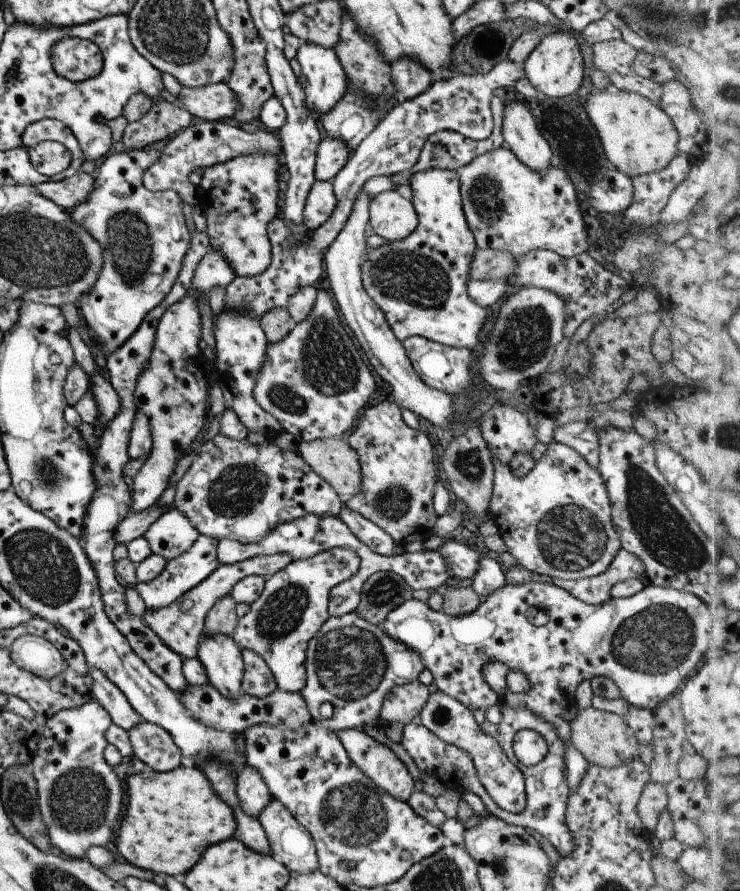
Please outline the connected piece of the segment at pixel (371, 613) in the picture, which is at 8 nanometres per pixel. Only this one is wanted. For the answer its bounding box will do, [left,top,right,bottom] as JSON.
[357,571,412,626]

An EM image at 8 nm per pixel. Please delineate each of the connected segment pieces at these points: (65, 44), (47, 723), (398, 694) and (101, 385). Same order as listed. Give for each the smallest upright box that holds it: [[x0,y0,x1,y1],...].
[[50,37,103,83],[31,700,126,859],[379,680,430,725],[91,370,121,436]]

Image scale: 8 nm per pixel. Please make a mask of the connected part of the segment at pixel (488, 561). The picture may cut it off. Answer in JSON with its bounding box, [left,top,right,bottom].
[471,544,508,600]

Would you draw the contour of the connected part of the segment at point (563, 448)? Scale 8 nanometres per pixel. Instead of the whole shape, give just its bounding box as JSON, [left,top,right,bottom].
[489,440,621,581]

